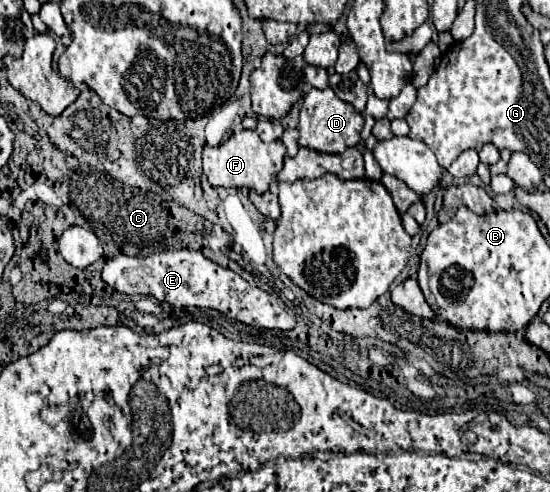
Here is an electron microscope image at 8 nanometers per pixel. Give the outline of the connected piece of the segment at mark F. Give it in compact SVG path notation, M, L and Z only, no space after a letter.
M241 130L233 132L225 142L219 146L205 146L203 148L203 172L211 186L223 188L251 188L257 194L269 190L275 174L283 168L285 146L281 140L263 142L255 130Z

